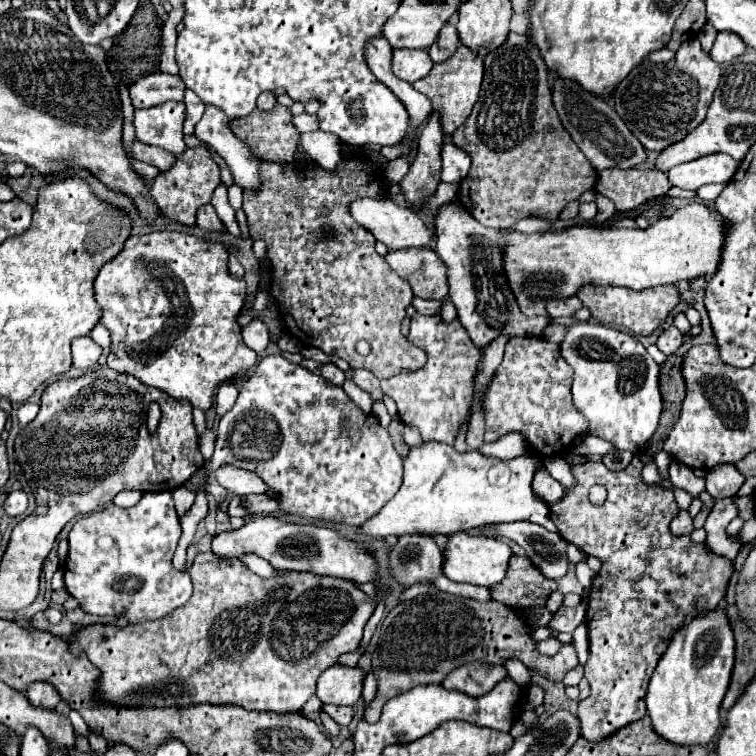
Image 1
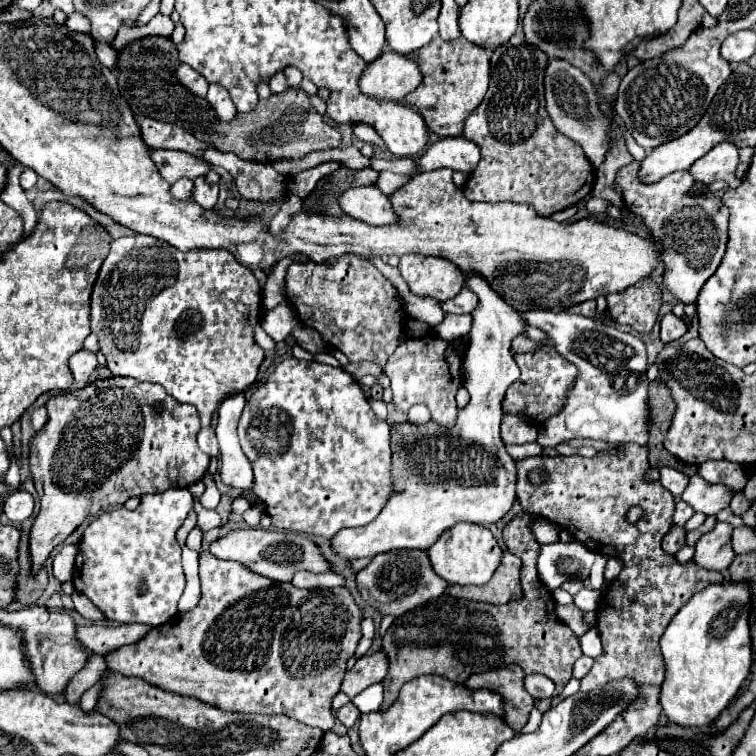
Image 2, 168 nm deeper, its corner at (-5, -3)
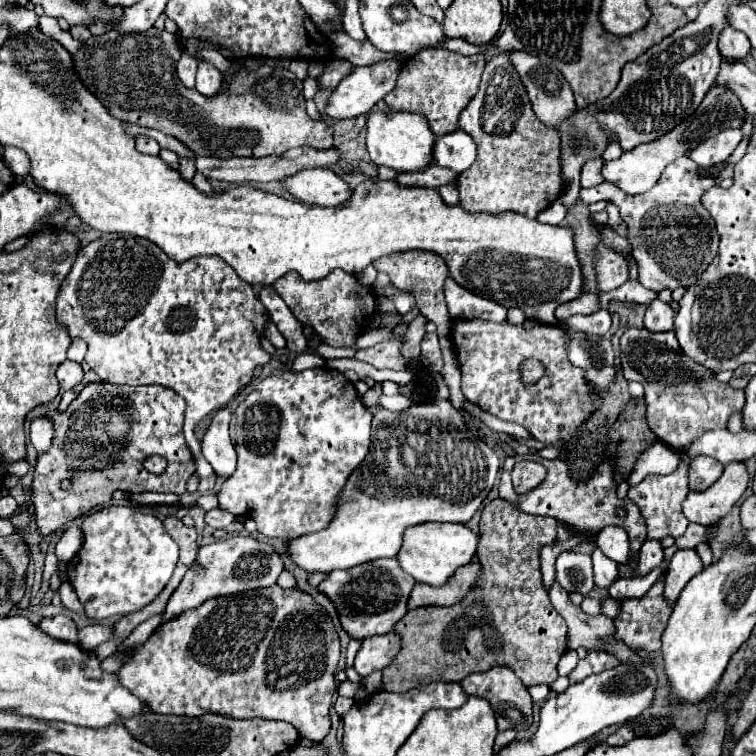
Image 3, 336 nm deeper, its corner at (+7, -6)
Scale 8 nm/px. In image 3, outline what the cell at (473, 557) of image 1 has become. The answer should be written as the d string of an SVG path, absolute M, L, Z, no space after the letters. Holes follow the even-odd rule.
M424 522L408 528L404 546L398 554L398 562L404 572L414 576L416 582L430 586L444 586L458 568L470 564L470 560L476 554L476 546L478 546L478 536L464 524Z

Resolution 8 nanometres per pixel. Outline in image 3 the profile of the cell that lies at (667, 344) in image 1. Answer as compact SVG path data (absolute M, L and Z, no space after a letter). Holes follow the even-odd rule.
M658 298L650 302L646 316L644 316L644 328L650 332L670 332L674 330L674 310L660 302Z

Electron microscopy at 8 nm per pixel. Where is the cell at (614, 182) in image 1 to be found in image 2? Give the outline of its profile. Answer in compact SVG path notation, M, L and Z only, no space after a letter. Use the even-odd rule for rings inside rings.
M632 161L616 175L616 183L622 187L624 205L636 217L640 217L640 221L650 231L662 229L666 215L668 219L672 219L672 243L662 243L664 285L682 303L692 303L696 301L700 287L714 275L724 257L728 241L728 209L718 197L692 195L690 189L694 185L694 179L688 169L674 171L672 175L666 175L652 185L642 183L636 173L638 161Z

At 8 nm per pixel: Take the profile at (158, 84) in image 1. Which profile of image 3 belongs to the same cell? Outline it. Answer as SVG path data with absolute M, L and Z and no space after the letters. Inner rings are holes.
M182 54L182 58L178 60L178 66L176 66L176 72L178 72L178 78L180 82L186 86L186 88L194 88L194 76L196 76L196 60L188 54Z

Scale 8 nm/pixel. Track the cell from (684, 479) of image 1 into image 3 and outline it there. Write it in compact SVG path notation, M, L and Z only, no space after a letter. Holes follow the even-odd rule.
M730 462L724 466L722 476L708 486L706 490L690 490L684 504L682 512L690 522L696 524L714 524L720 518L724 518L730 508L740 500L744 490L748 488L750 474L746 470L744 462Z

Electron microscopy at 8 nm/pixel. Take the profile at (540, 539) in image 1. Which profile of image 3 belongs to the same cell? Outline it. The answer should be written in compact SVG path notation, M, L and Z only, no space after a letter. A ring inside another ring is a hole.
M562 552L556 560L556 582L560 582L560 586L568 592L578 590L580 594L588 594L594 588L590 556Z

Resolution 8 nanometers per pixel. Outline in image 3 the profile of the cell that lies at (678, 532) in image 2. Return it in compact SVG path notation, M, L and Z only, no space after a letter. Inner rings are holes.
M646 540L640 548L640 562L632 576L644 576L664 560L664 548L660 540Z

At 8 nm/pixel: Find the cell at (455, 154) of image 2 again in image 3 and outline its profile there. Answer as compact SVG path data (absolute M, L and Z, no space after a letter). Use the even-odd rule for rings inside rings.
M456 130L436 138L430 164L444 166L460 174L472 166L474 158L476 158L476 144L468 134L464 134L462 130Z

